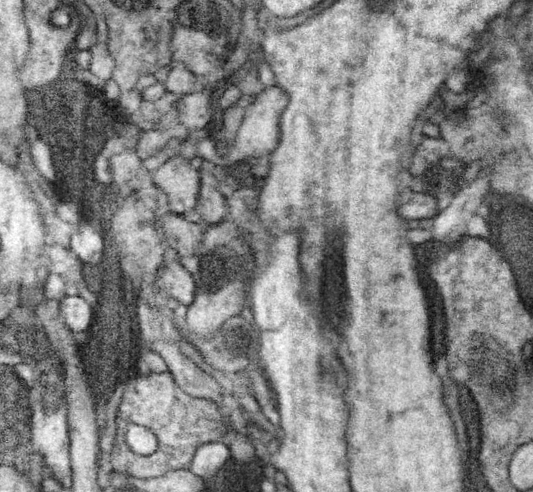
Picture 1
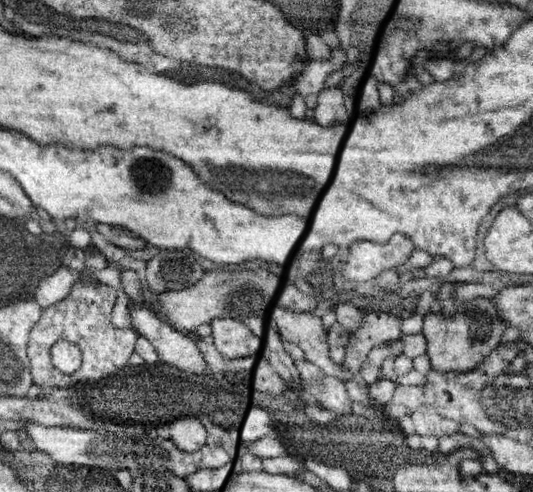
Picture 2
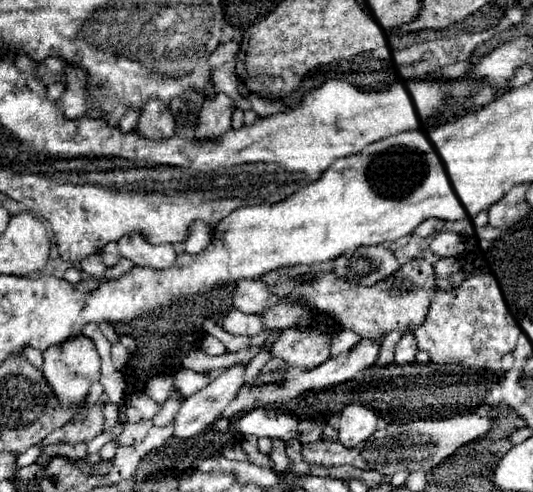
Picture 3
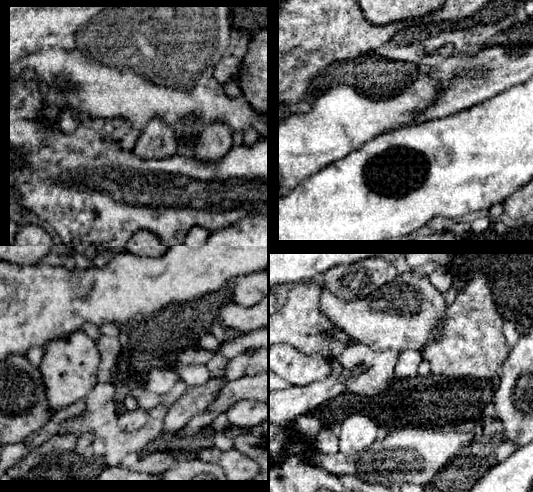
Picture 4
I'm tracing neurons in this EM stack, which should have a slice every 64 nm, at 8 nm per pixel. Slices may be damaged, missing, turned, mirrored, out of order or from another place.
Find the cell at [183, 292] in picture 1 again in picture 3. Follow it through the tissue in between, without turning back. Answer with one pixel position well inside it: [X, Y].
[301, 349]

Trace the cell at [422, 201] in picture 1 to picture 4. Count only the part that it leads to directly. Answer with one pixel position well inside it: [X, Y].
[214, 145]

